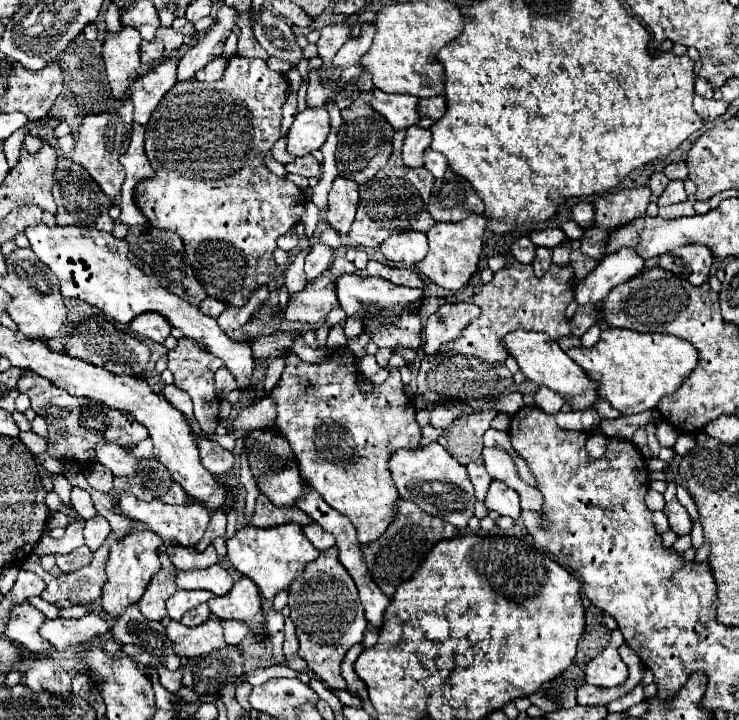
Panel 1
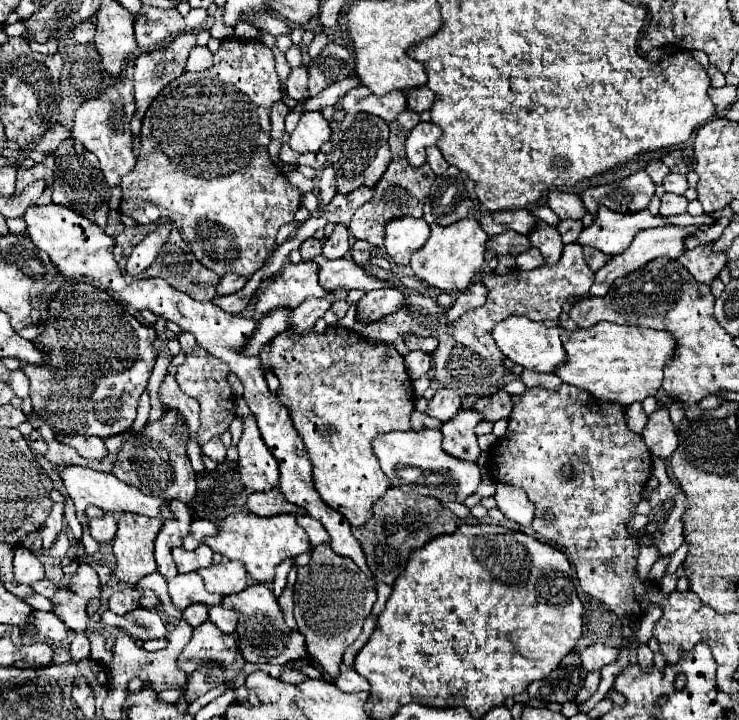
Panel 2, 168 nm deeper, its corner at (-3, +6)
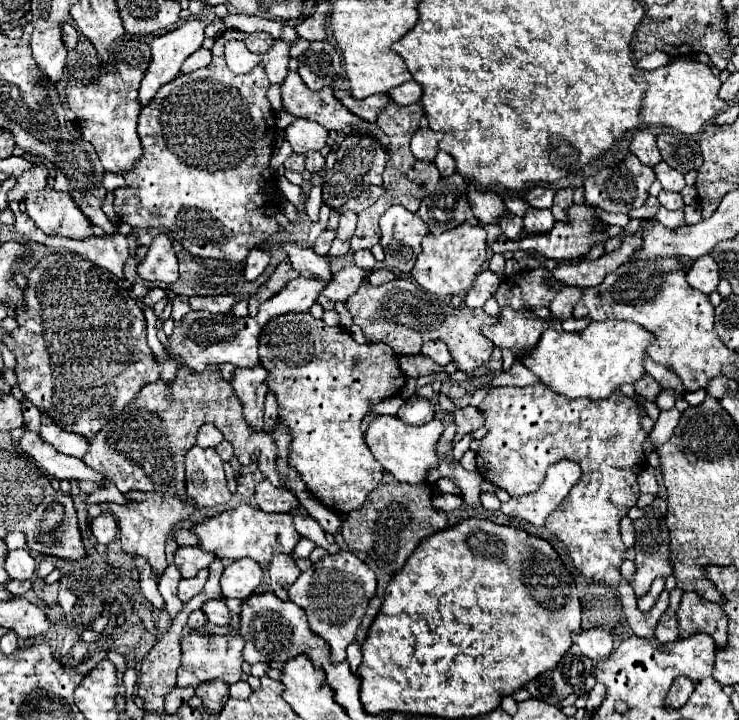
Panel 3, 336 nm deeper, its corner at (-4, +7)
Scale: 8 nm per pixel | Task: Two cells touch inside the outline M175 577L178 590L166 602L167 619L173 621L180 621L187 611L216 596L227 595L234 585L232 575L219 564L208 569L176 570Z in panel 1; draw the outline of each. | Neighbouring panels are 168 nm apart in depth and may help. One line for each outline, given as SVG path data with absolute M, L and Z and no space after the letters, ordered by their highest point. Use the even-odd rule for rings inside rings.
M219 564L208 569L176 570L175 577L178 589L206 590L216 596L227 595L234 585L232 575Z
M178 589L172 597L167 599L167 619L180 621L187 611L208 603L215 597L216 595L211 591Z

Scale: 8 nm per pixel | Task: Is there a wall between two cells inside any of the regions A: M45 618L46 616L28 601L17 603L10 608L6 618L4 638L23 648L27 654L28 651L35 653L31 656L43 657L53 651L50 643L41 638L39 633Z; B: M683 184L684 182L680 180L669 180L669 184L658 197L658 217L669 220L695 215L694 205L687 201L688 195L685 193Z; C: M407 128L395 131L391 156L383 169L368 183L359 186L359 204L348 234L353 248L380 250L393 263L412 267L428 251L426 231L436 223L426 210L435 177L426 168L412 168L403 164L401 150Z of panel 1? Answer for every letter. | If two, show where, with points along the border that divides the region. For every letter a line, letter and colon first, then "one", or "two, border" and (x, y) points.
A: one
B: two, border (686, 201), (672, 204), (659, 207)
C: two, border (425, 232), (406, 230), (391, 234), (378, 249)

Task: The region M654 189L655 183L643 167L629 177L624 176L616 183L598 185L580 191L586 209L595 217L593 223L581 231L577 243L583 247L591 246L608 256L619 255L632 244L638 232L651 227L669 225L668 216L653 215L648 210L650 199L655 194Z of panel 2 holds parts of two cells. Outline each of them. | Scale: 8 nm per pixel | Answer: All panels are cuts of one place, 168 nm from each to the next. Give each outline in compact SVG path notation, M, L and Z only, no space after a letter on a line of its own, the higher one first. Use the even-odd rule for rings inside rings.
M645 168L624 176L616 183L598 185L580 191L582 202L592 216L596 216L599 207L607 207L617 213L636 213L648 209L650 199L655 194L655 183Z
M599 207L593 223L581 231L577 243L598 249L606 255L619 255L632 244L643 229L665 227L668 216L653 215L648 209L636 213L617 213L607 207Z

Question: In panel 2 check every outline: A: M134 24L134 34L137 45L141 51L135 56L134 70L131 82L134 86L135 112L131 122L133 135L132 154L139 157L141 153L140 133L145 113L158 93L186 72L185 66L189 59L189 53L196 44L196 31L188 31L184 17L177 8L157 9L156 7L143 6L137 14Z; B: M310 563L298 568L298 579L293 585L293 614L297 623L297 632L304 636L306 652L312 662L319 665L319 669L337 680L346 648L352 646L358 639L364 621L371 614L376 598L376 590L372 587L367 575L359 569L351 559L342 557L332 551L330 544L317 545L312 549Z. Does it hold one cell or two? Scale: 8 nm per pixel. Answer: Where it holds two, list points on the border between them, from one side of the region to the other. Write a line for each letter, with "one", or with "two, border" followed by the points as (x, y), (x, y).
A: two, border (187, 31), (178, 34), (165, 45), (141, 52)
B: one

